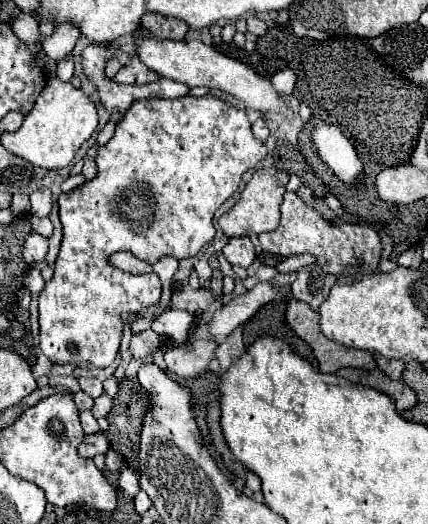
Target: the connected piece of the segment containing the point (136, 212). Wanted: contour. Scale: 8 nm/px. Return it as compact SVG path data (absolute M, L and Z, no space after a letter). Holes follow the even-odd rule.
M184 96L184 98L178 98L178 100L162 100L162 98L150 98L150 100L136 100L128 112L122 116L122 120L116 124L116 132L114 136L110 138L108 144L100 146L98 148L98 154L96 154L96 164L98 164L98 176L90 182L86 182L84 186L68 192L68 194L62 194L58 204L60 204L60 220L62 220L62 226L64 226L64 238L62 238L62 248L60 248L60 254L58 254L58 260L54 264L54 278L50 282L46 282L44 290L40 292L40 298L38 298L38 308L40 308L40 348L42 352L54 362L54 364L92 364L92 366L98 366L98 368L106 368L114 362L116 354L118 354L118 346L120 346L120 338L122 338L122 320L120 320L120 314L122 312L140 312L148 306L154 306L158 304L160 300L160 278L150 272L150 274L140 274L140 276L134 276L134 274L126 274L114 266L108 264L108 256L114 254L114 252L130 252L134 254L136 258L148 262L148 264L154 264L158 262L162 256L174 256L174 258L190 258L190 256L196 256L196 252L212 242L216 230L214 230L214 224L212 224L212 218L214 218L214 212L218 210L218 206L222 202L226 202L236 190L238 190L238 184L240 184L240 178L246 170L254 168L260 160L264 160L268 156L268 148L262 140L258 140L254 134L252 134L252 126L250 126L250 120L246 116L246 110L242 108L236 108L232 104L228 104L226 100L220 100L220 98L214 98L214 96L202 96L202 98L196 98L196 96ZM70 344L74 344L76 352L70 352Z

